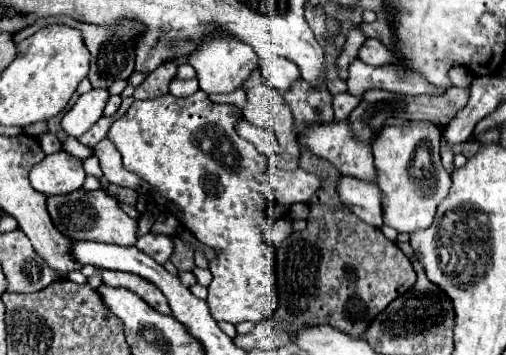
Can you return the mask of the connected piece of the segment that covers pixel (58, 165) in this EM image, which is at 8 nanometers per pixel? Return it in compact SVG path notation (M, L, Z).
M64 150L46 156L30 172L32 188L46 196L80 190L84 184L84 178L86 178L86 172L82 168L82 160L78 160L76 156Z

